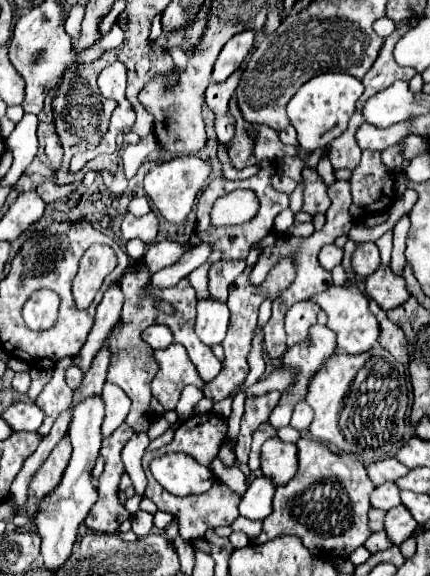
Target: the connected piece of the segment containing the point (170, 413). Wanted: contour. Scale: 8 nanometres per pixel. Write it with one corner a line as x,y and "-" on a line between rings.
167,410
167,412
163,412
161,416
157,416
155,422
151,424
149,432
147,432
149,438
151,438
151,440
159,438
159,436
161,436
161,434
163,434
175,420
177,420
177,412
175,412
175,410

